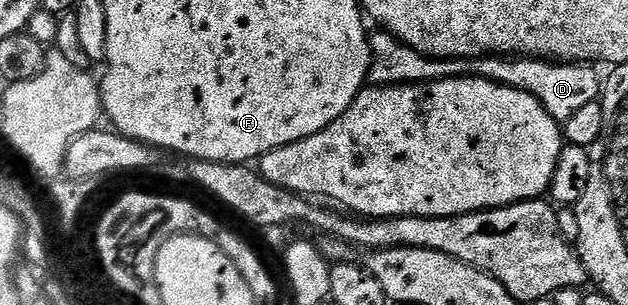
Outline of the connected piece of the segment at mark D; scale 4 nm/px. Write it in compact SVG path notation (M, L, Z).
M383 31L369 36L372 64L368 66L368 81L373 85L428 84L452 77L482 77L500 85L512 86L516 90L534 95L546 107L552 118L566 122L579 108L599 100L602 93L602 79L593 66L584 63L551 63L544 59L511 59L498 55L483 58L439 58L424 57L395 36Z

